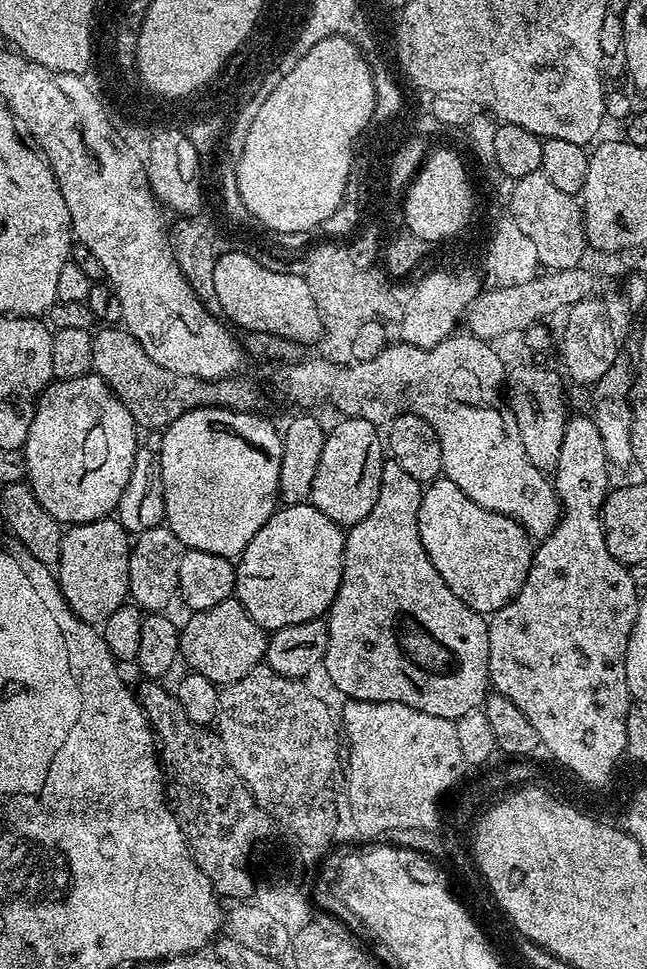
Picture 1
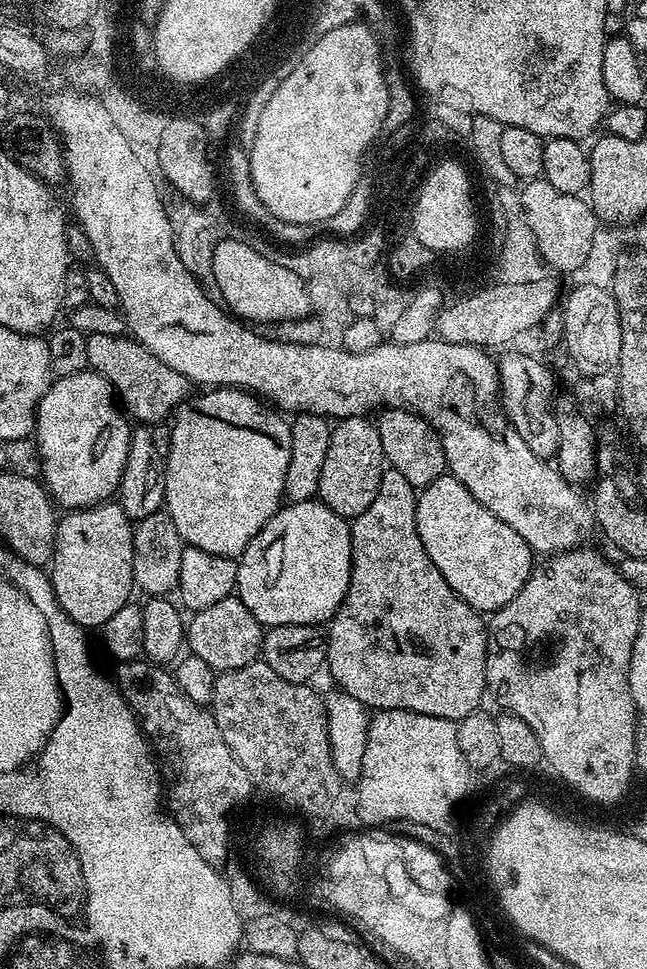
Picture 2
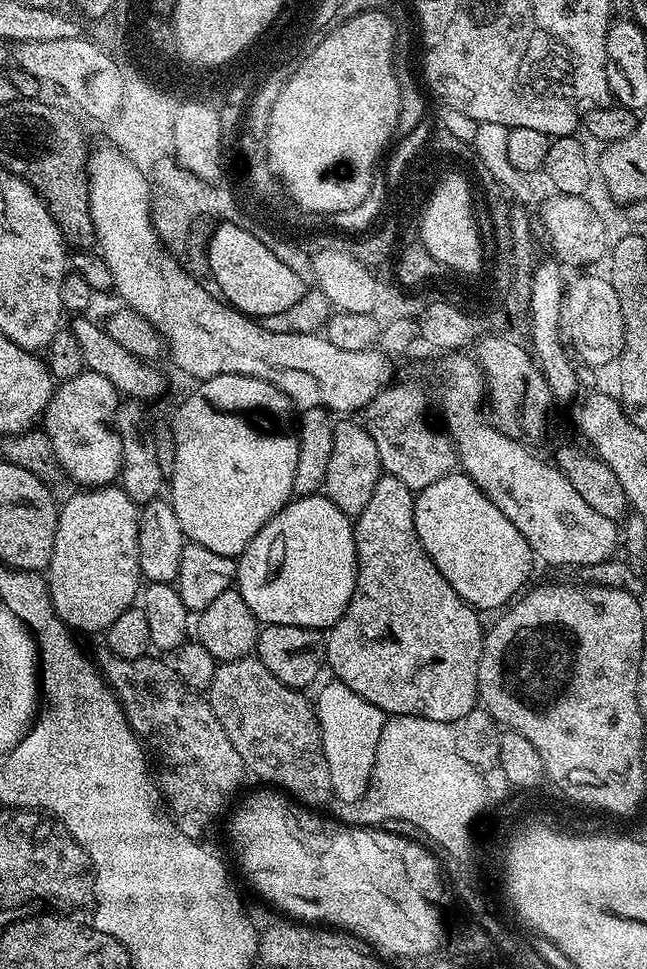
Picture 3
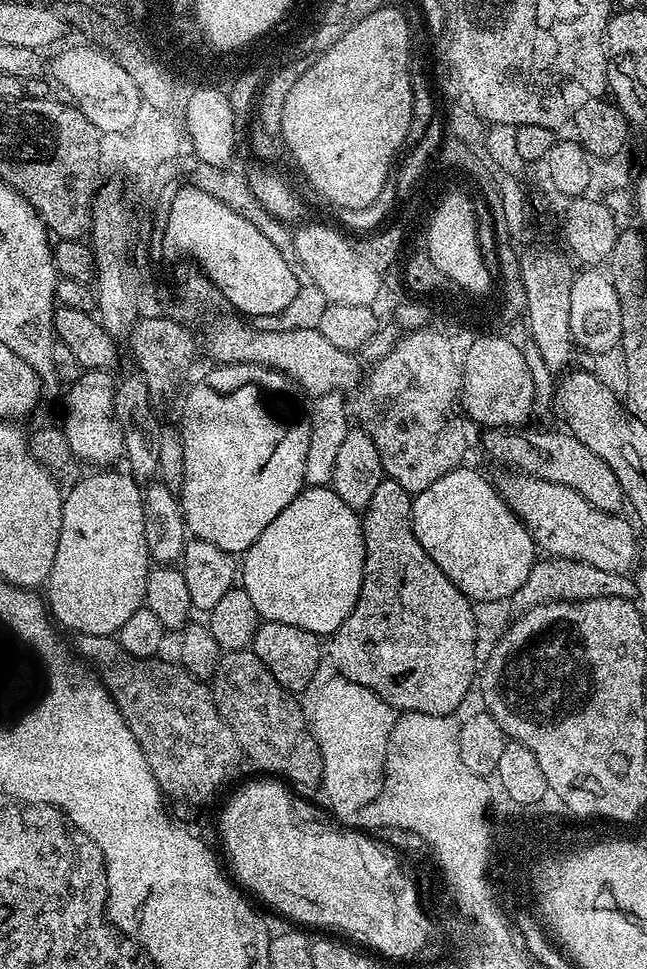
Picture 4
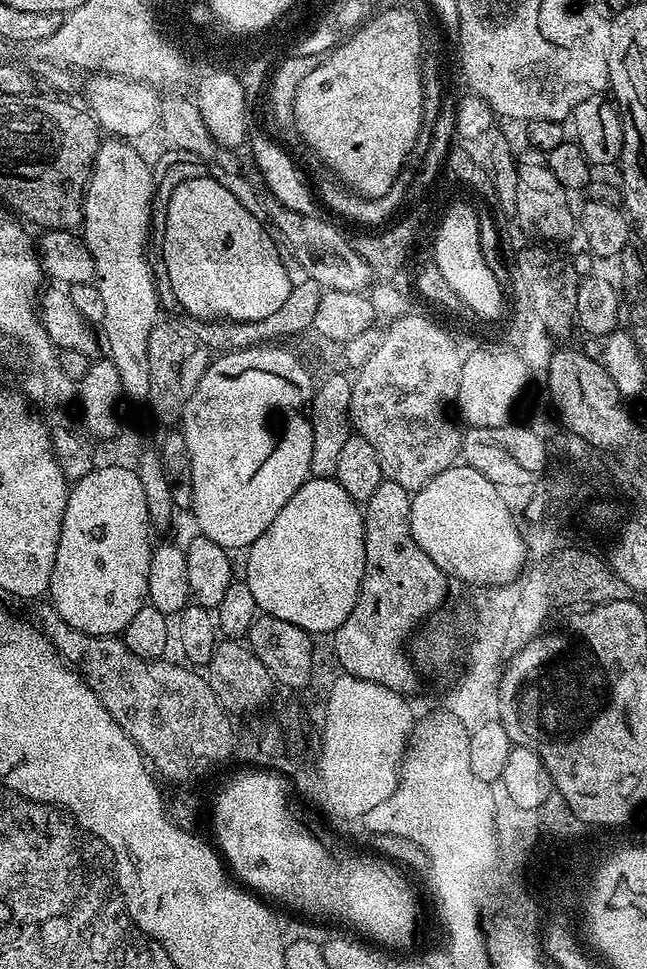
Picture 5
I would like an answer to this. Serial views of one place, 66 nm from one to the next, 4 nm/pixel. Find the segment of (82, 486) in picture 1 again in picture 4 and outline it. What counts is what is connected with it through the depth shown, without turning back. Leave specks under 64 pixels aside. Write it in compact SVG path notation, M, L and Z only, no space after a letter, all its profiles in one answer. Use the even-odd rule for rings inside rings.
M81 371L77 380L71 381L68 397L64 400L64 421L62 427L66 434L66 442L70 442L70 450L76 459L85 465L108 466L111 460L124 456L122 430L114 414L114 394L116 384L108 372Z

